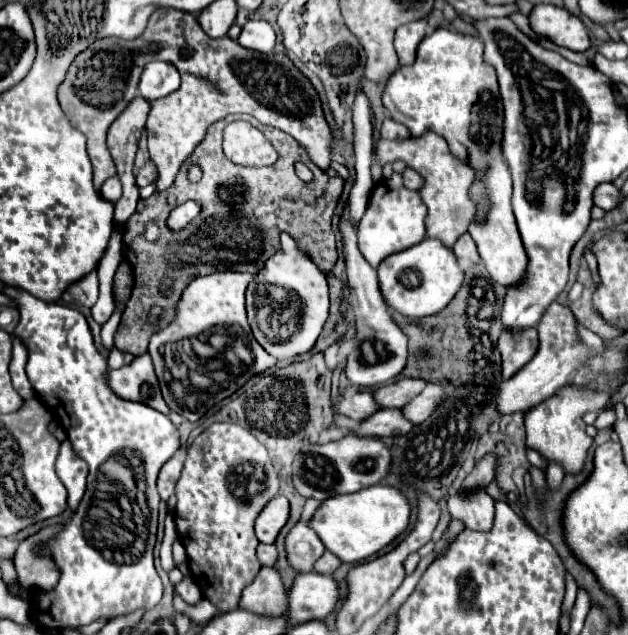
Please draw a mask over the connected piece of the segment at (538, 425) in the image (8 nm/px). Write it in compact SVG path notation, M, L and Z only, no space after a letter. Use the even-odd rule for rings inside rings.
M564 386L556 392L554 398L544 400L536 408L526 414L526 446L544 456L546 462L556 462L564 468L564 474L578 474L586 464L588 448L592 446L592 438L586 434L586 424L582 416L592 410L602 410L608 402L606 394L598 394L592 390L582 390L574 386Z

